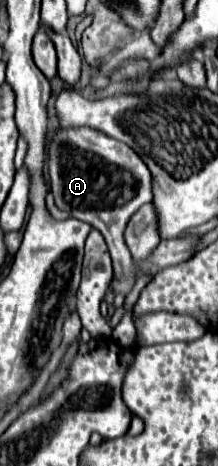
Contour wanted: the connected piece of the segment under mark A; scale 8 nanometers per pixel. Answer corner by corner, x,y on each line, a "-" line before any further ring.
56,127
56,131
52,135
48,135
48,177
50,177
50,193
54,195
54,201
58,205
58,209
68,211
72,217
92,223
104,237
110,249
110,257
112,257
112,265
114,265
114,281
112,281
112,291
116,295
130,295
136,277
132,273
132,257
130,251
124,243
124,227
128,223
128,219
138,211
140,205
150,203
152,201
152,191
150,191
150,171
144,165
144,161
134,153
134,149
130,149
126,143
116,141
108,135
104,135
102,131
96,129
88,129
88,127

